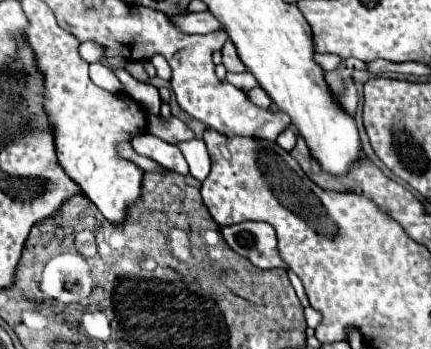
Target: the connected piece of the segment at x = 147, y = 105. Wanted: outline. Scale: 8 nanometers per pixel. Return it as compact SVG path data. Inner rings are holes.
M103 57L99 61L100 63L104 64L108 68L112 69L113 73L119 77L119 81L123 83L123 87L125 87L125 93L133 99L133 101L137 101L147 113L153 113L153 115L159 115L159 105L161 105L161 97L159 97L159 91L153 87L153 85L149 85L149 83L141 83L141 81L137 81L137 79L133 79L125 69L114 69L112 68L108 62L106 57Z

